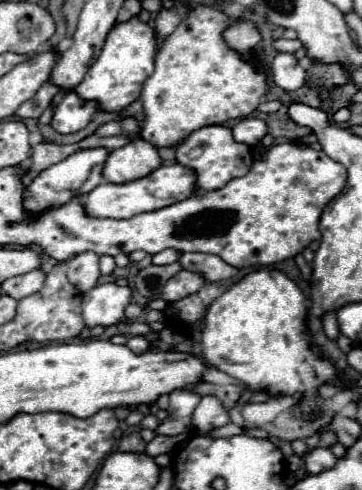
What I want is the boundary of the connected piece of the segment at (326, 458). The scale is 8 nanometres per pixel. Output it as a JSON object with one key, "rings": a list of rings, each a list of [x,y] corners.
{"rings":[[[315,448],[315,450],[307,452],[303,460],[305,460],[305,468],[309,474],[319,474],[337,464],[337,458],[331,452],[331,448]]]}

